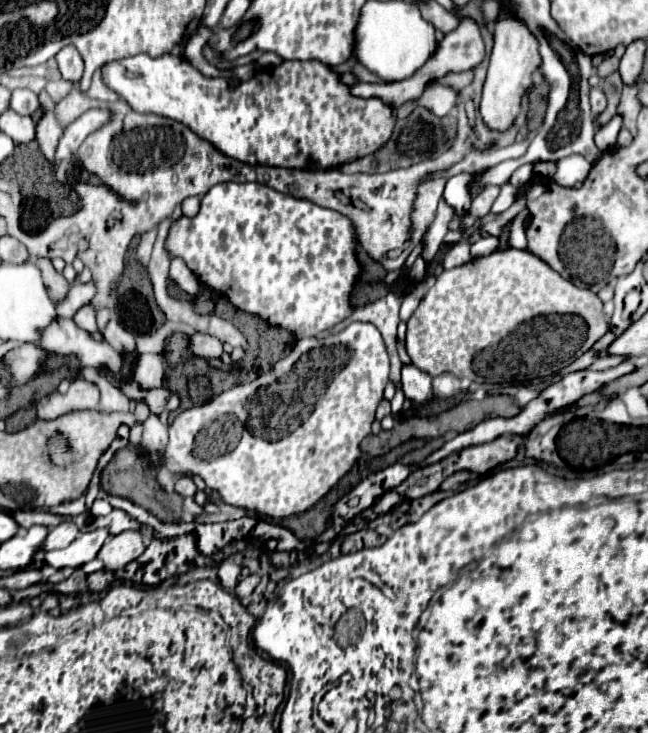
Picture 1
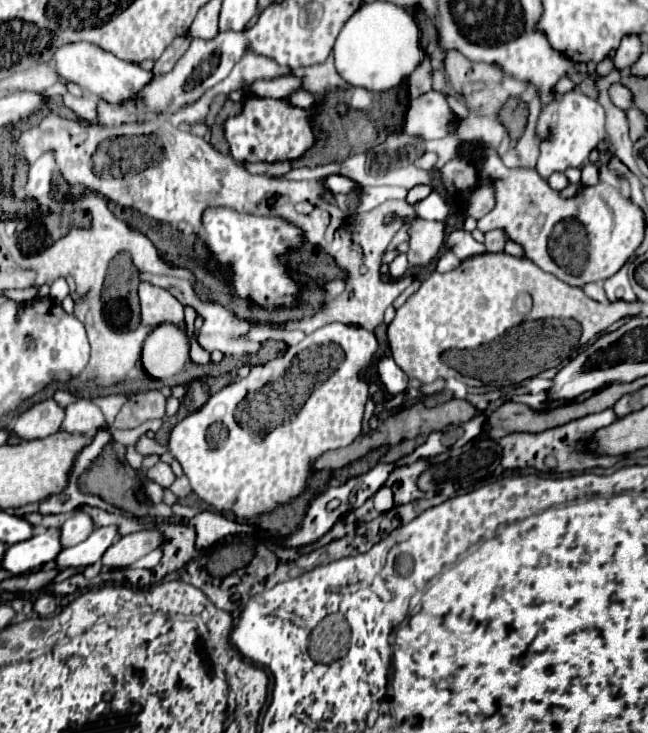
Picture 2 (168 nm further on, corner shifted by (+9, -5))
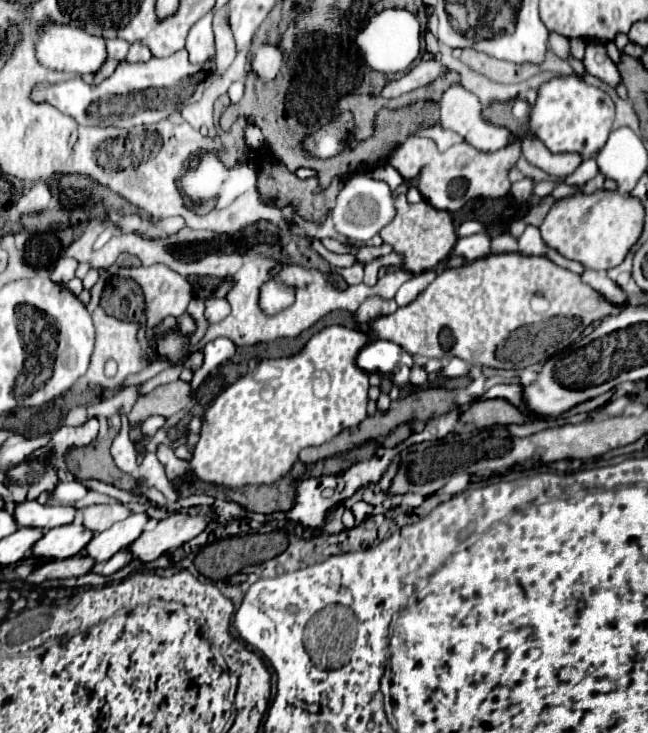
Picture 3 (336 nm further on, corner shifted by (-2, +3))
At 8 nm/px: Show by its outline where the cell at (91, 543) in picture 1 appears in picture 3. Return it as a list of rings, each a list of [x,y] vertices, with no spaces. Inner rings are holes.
[[[133,513],[127,519],[113,523],[107,531],[93,535],[91,543],[87,543],[83,553],[95,561],[107,561],[117,551],[127,549],[143,533],[145,523],[147,523],[145,513]]]

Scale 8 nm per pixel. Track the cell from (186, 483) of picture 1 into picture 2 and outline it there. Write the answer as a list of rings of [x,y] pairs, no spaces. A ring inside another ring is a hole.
[[[158,461],[154,467],[146,469],[146,477],[152,479],[154,483],[158,483],[160,487],[170,487],[174,483],[174,479],[176,479],[170,465],[164,463],[164,461]]]

